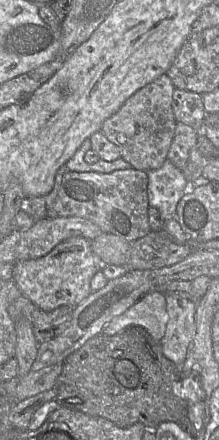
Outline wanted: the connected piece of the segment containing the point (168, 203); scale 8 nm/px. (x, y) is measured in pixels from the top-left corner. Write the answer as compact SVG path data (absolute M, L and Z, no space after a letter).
M168 158L159 169L148 170L148 202L157 208L165 220L164 231L174 241L187 243L177 216L177 205L190 188L183 172Z

